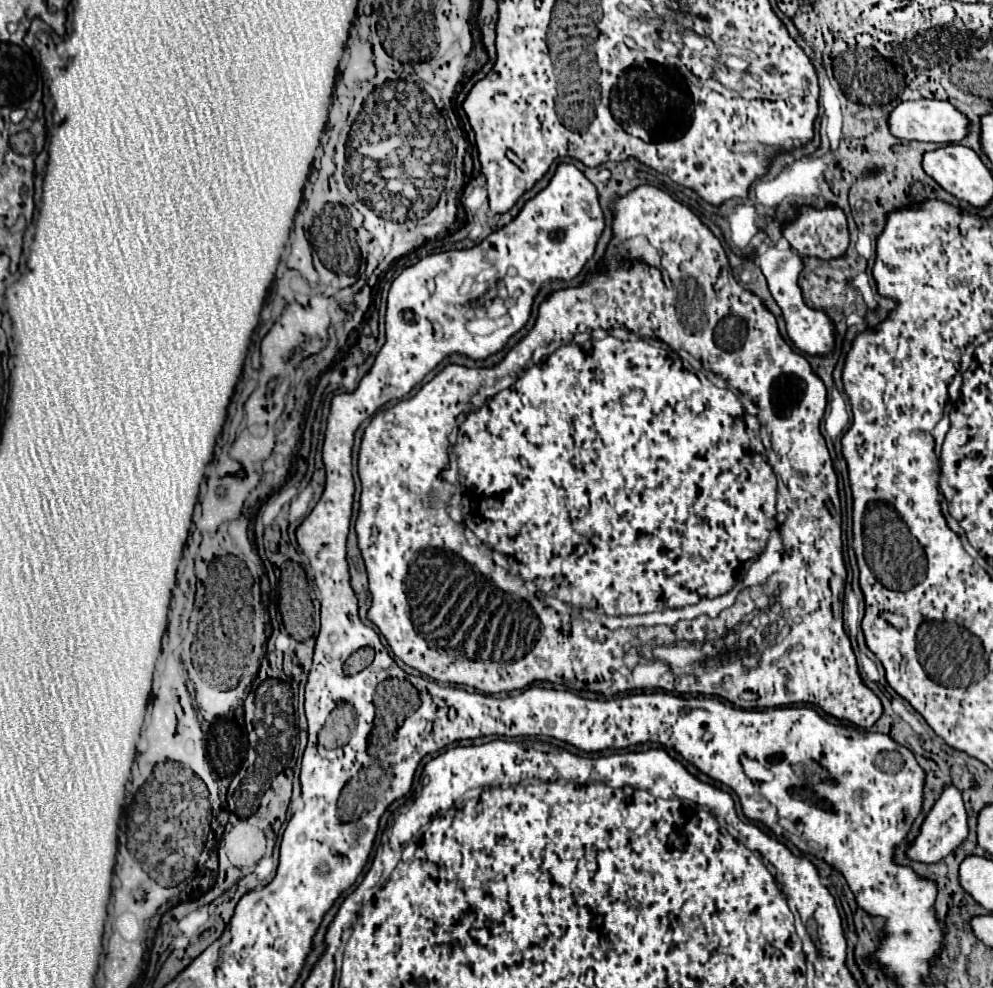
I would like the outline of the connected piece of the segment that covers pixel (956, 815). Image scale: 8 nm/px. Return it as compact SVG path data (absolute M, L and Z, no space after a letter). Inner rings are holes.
M948 786L944 790L944 794L940 796L940 800L934 804L934 808L930 810L930 814L926 816L922 830L918 834L918 838L914 840L912 848L908 850L908 856L912 860L918 862L940 862L944 856L948 856L954 848L958 848L968 836L968 814L964 810L964 802L962 802L962 792L956 786Z

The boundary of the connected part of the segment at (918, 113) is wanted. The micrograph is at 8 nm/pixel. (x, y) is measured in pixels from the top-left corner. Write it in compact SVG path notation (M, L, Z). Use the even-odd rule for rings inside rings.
M916 100L902 102L888 118L890 130L896 138L902 140L922 140L922 142L938 142L938 144L958 144L968 136L970 120L964 112L960 112L950 102L940 100Z

